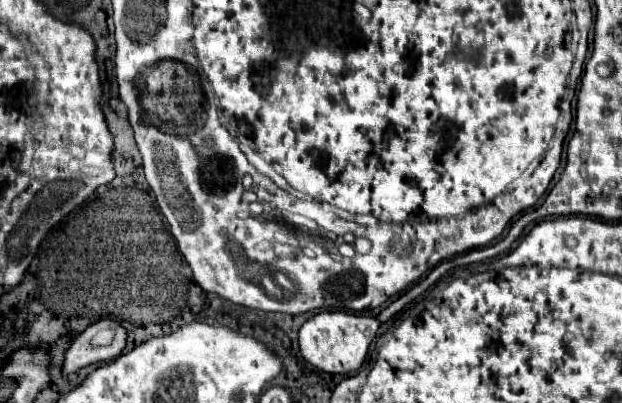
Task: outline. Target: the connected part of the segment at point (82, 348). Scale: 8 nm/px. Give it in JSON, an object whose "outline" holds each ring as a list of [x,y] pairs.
{"outline":[[[102,318],[88,326],[68,348],[64,358],[64,372],[76,372],[96,362],[108,362],[122,354],[128,332],[114,318]]]}

